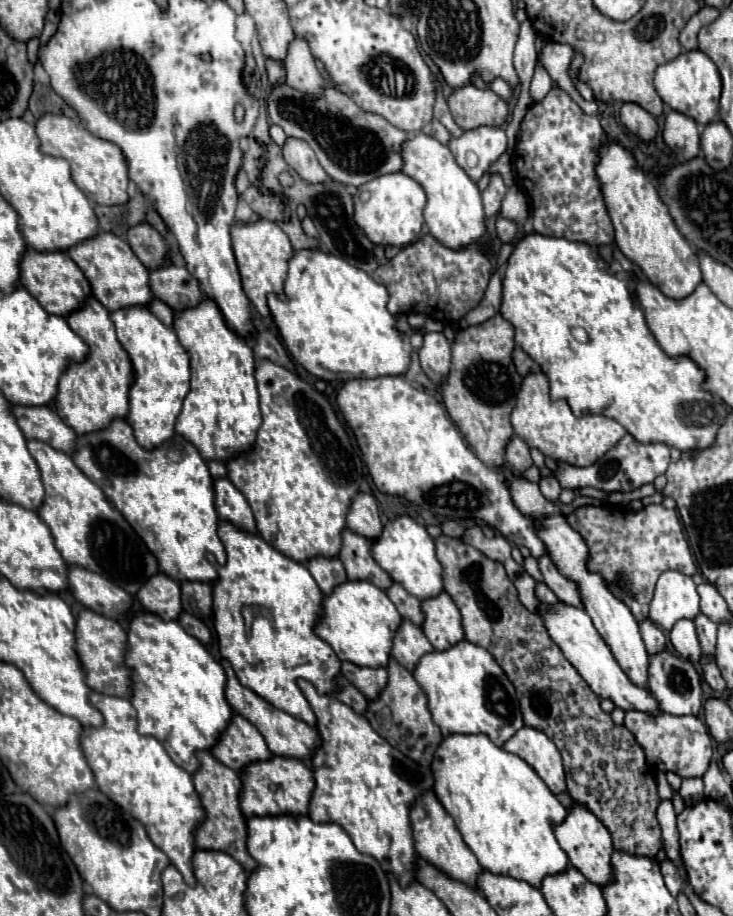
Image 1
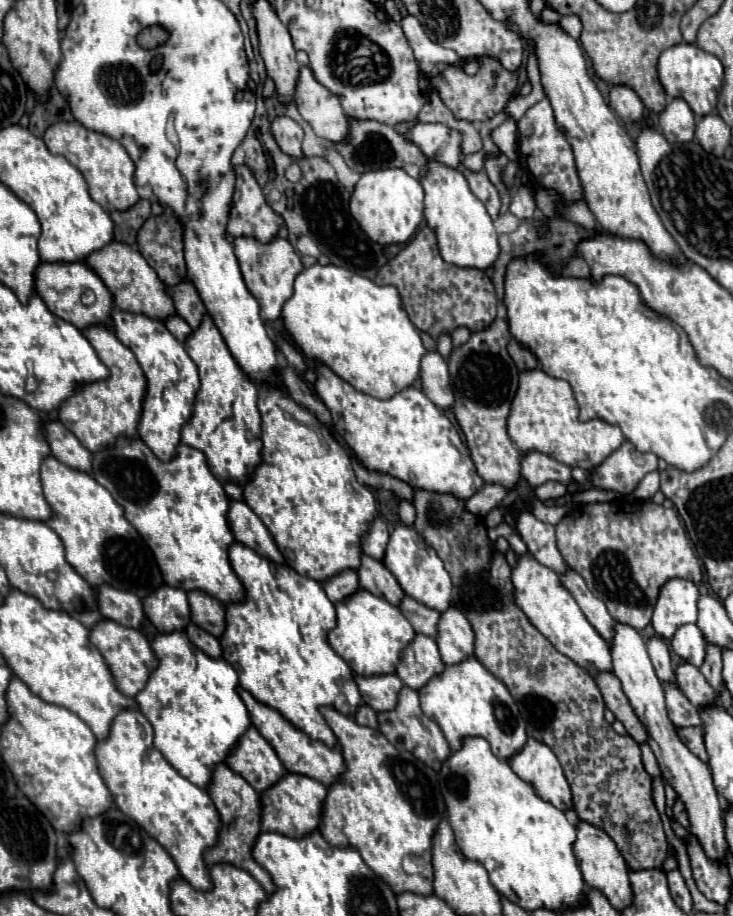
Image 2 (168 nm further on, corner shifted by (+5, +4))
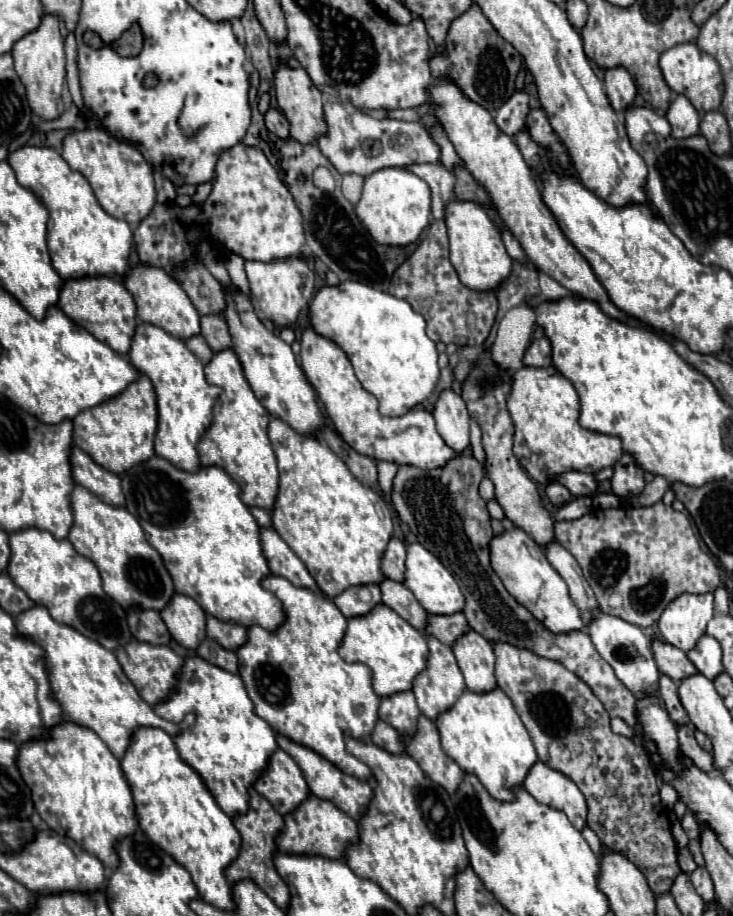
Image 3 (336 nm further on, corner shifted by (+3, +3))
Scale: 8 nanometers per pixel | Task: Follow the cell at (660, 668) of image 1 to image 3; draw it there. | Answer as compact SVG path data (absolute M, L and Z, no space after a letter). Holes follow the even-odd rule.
M677 725L677 733L679 733L679 743L681 743L681 749L683 753L705 773L711 773L715 767L713 767L713 757L709 753L705 753L695 737L693 737L693 727L691 725Z

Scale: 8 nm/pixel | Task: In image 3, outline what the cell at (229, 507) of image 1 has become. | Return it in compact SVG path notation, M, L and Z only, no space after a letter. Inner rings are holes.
M261 527L259 537L261 537L263 557L267 559L267 565L269 565L273 575L285 577L297 587L307 587L307 589L321 593L319 587L315 585L313 577L309 575L307 567L303 565L303 561L289 549L289 545L277 535L275 529Z

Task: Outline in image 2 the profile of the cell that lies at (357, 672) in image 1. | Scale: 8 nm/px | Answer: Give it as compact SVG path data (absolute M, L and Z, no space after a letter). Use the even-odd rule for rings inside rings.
M393 674L375 676L375 678L355 676L355 680L361 690L363 702L371 706L375 712L393 710L397 706L397 696L399 696L399 690L403 688L403 682L397 676Z

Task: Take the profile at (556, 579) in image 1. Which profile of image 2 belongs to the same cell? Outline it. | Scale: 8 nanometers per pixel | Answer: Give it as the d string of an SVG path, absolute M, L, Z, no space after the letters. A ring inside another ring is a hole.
M569 570L565 576L561 576L561 582L565 584L565 588L569 588L569 592L571 592L573 598L575 598L575 602L581 606L585 618L589 618L589 624L599 632L599 636L601 636L601 638L607 642L607 646L611 648L613 636L615 636L615 624L617 624L617 622L609 616L605 604L603 604L601 600L597 600L597 598L589 592L585 580L583 580L577 572Z

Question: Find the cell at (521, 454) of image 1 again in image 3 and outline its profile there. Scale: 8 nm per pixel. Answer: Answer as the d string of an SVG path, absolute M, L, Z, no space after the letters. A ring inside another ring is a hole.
M567 471L567 473L559 473L559 477L555 477L557 483L561 483L563 487L567 487L575 497L585 497L585 495L593 495L597 491L597 481L593 475L589 473L579 473L579 471Z

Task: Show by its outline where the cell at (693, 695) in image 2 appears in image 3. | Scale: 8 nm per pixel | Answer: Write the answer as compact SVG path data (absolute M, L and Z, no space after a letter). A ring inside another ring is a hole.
M653 641L651 647L655 653L655 661L657 661L659 671L669 675L675 683L683 681L683 677L691 677L691 673L697 673L695 665L689 661L685 651L677 649L669 643L659 643L659 641Z

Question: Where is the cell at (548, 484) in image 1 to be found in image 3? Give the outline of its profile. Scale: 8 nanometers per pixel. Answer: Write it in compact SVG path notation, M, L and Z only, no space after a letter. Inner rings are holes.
M549 483L545 493L547 493L547 497L549 497L549 501L553 505L563 505L563 503L571 501L571 493L563 485L559 485L559 483Z

